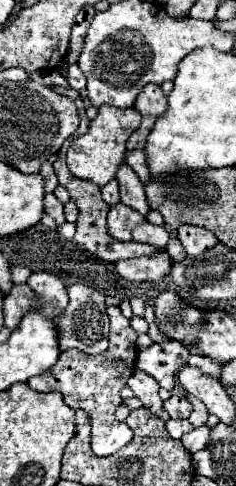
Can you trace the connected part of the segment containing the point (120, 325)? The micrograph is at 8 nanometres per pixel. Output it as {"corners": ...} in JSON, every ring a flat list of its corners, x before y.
{"corners":[[108,307,110,317,110,347,100,355,84,355,82,351,64,351,60,353,56,365,46,373,32,377,28,385,36,391,56,389,64,395,64,401,70,409,82,409,90,417,92,425,92,451,98,457,106,457,122,449,132,439,132,431,126,423,118,423,114,417,116,407,122,403,120,389,126,387,126,381,134,373,136,359,136,331,130,327,130,321,120,313,118,307]]}

